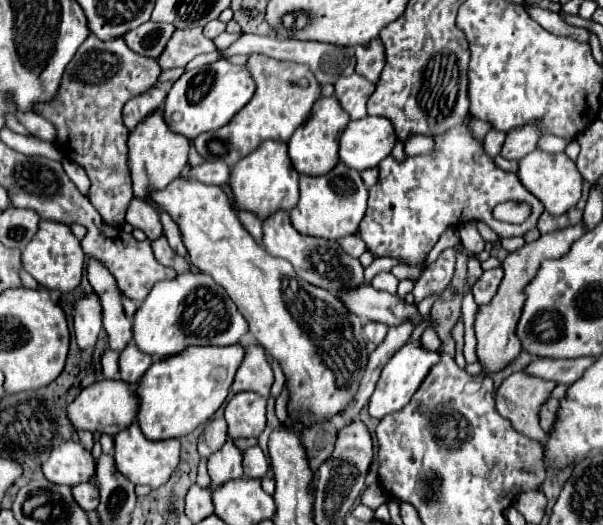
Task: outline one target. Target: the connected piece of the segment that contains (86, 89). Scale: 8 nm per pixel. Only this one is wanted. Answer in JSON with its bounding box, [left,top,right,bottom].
[35,34,161,228]

